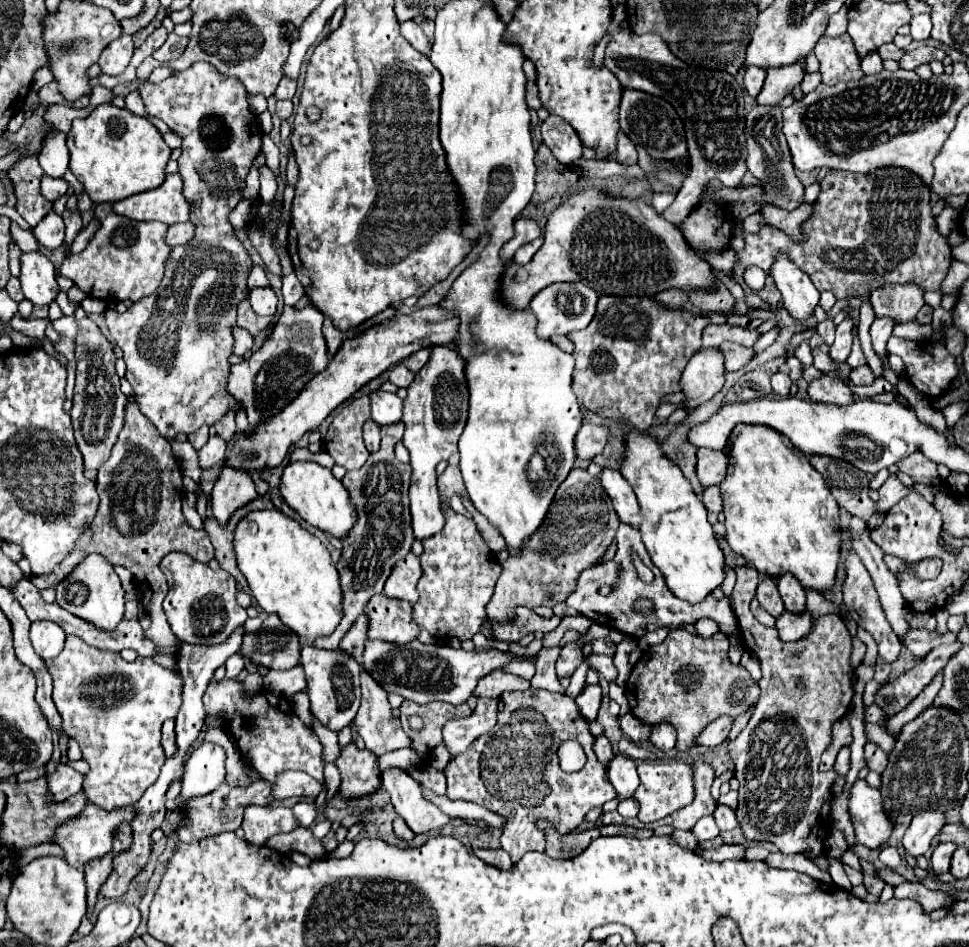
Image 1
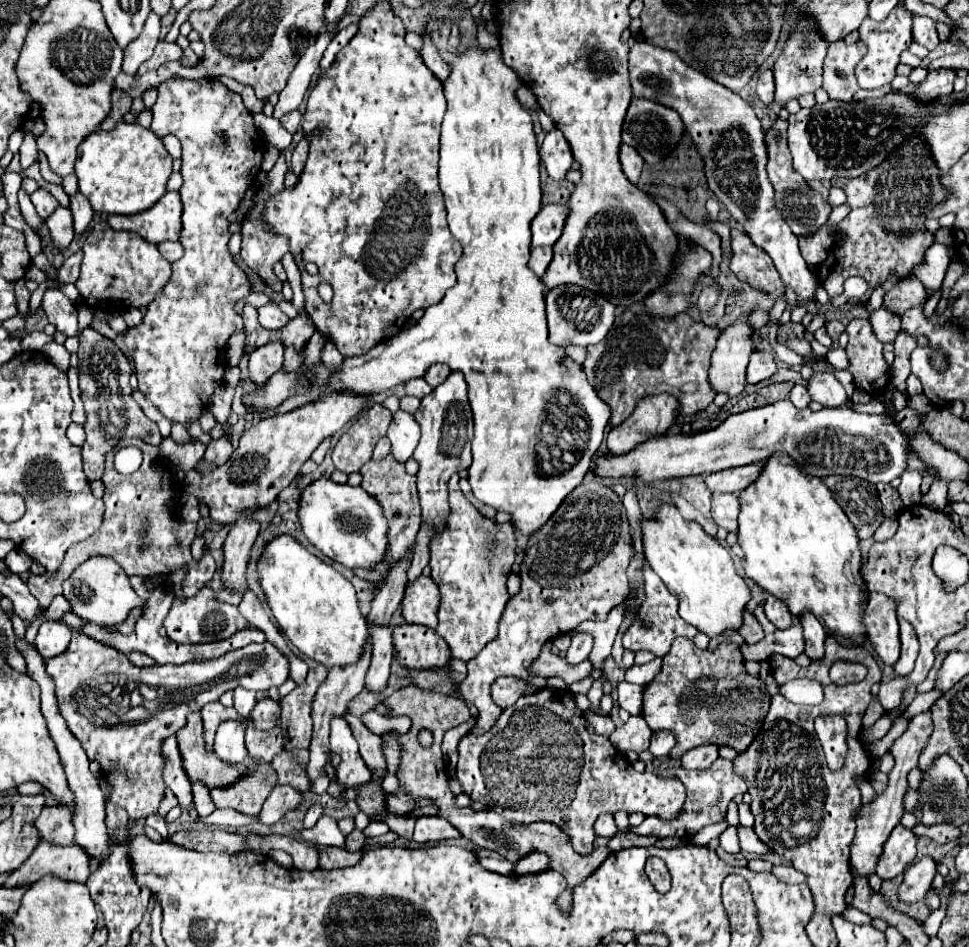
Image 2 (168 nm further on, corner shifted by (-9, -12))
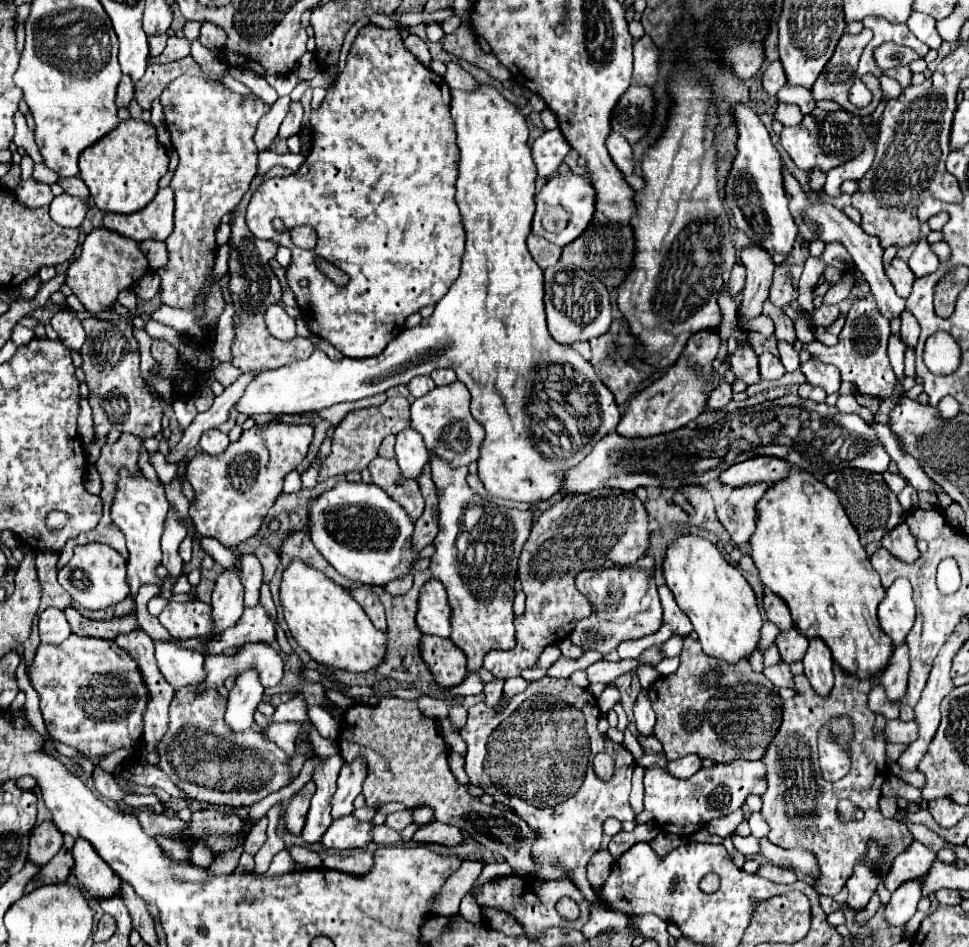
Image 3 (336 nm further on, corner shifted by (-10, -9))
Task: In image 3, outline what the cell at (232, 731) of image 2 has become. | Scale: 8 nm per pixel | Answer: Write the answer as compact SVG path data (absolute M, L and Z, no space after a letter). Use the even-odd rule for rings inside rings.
M246 670L246 674L238 676L230 694L228 694L228 710L226 724L232 730L246 730L254 724L254 712L258 702L262 700L264 686L260 684L256 670Z

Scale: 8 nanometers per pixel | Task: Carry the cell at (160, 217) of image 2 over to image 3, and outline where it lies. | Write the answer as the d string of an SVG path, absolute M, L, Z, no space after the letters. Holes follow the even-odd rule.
M162 188L154 200L138 210L136 214L104 214L104 228L108 230L114 230L126 238L132 238L136 242L142 242L142 240L166 240L170 234L172 234L172 226L174 226L174 194L172 194L172 188Z

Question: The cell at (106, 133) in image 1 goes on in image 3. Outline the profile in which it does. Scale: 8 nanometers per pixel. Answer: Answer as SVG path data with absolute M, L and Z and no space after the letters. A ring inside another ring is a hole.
M122 120L116 130L80 154L80 178L90 188L92 202L114 214L142 210L158 192L158 180L168 172L168 156L156 138L156 128L144 120Z

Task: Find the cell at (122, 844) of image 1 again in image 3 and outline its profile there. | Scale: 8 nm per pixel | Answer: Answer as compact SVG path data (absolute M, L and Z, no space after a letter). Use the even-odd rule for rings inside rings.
M100 766L94 768L92 780L94 780L94 786L96 786L96 790L98 790L100 796L104 796L104 798L108 798L108 800L112 800L112 802L120 802L120 800L122 800L124 792L122 792L120 786L116 784L114 776L108 774L108 772L104 772Z

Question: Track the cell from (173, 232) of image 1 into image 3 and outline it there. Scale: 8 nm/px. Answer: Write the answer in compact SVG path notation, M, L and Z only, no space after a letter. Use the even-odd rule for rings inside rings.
M146 240L140 246L142 246L142 252L146 254L146 260L150 262L150 270L158 270L168 262L168 254L166 254L166 244L164 242Z

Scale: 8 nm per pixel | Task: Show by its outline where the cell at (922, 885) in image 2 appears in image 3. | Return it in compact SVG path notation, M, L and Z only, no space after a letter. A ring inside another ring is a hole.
M910 880L902 884L890 898L884 918L890 926L904 926L916 912L918 900L920 900L920 880Z

